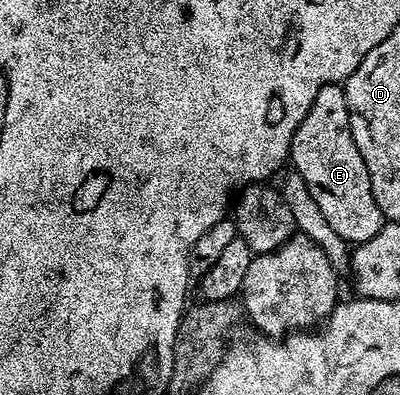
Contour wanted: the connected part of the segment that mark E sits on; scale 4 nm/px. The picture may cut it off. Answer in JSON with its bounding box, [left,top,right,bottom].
[291,85,383,244]

